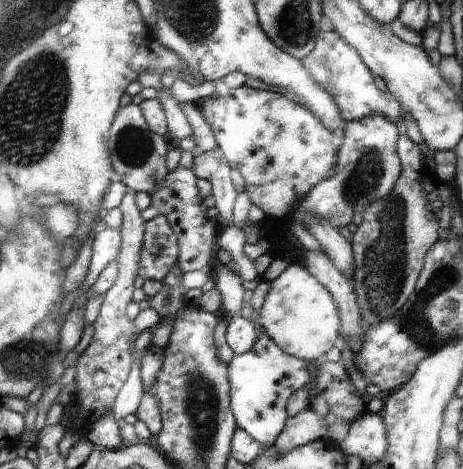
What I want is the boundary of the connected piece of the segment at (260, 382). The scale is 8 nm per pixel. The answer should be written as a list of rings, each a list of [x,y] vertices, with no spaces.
[[[260,330],[256,343],[250,351],[246,353],[234,354],[228,363],[230,402],[232,403],[233,413],[236,415],[237,425],[241,427],[258,441],[261,446],[273,445],[277,437],[284,431],[284,425],[288,419],[286,411],[287,401],[295,391],[310,386],[313,383],[312,375],[307,369],[307,363],[289,353],[284,353],[281,346],[273,339],[270,339]]]

